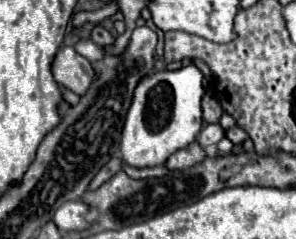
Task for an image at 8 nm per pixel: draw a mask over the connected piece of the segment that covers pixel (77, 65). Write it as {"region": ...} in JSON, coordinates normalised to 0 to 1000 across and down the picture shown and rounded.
{"region":[[[209,192],[203,218],[189,226],[176,310],[196,351],[270,402],[284,402],[311,343],[331,335],[331,310],[311,285],[311,268],[236,192]]]}

